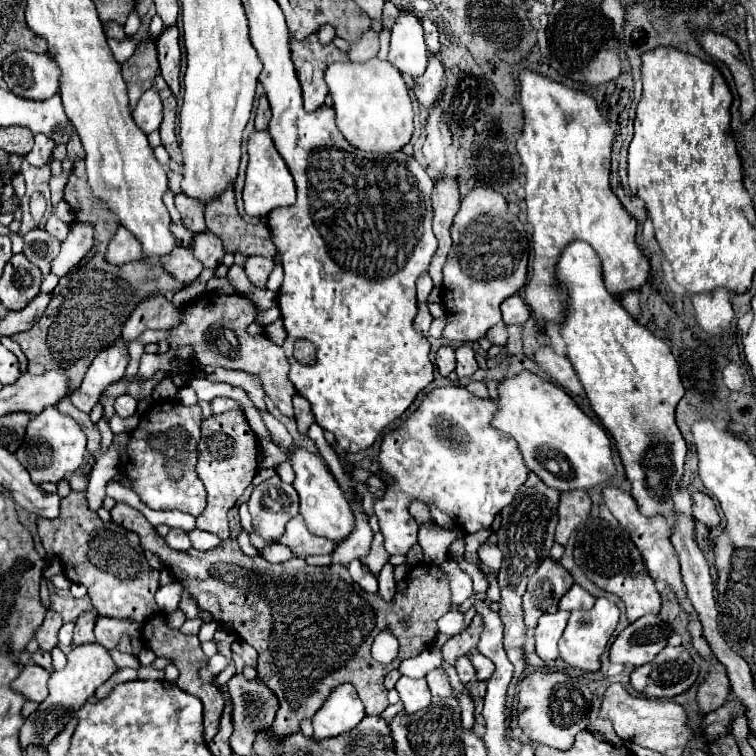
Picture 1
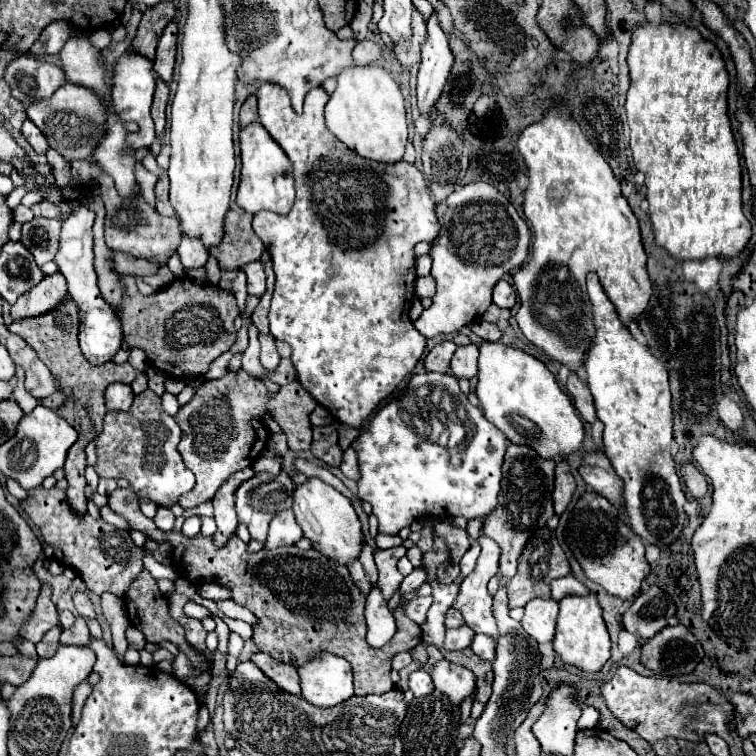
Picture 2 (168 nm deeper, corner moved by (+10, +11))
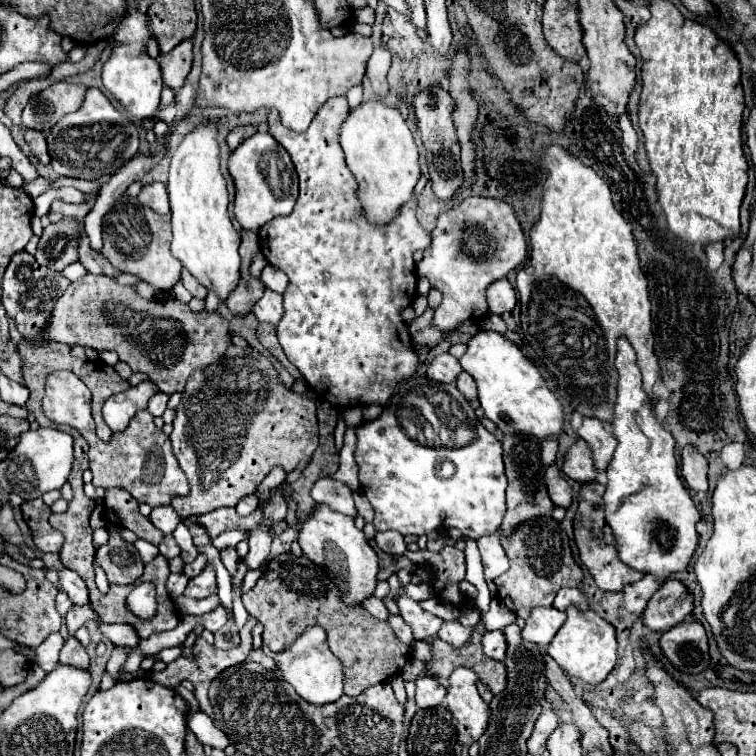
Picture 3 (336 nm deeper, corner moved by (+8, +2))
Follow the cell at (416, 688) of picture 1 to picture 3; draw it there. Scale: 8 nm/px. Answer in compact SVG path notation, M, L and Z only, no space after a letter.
M424 676L416 680L416 704L420 708L434 708L442 704L446 696L446 688L432 676Z

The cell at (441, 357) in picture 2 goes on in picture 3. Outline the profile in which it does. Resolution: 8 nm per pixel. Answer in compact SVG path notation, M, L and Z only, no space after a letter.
M446 352L446 354L436 356L436 358L430 362L430 366L428 366L428 370L426 370L426 376L428 376L430 380L434 380L434 382L454 382L454 380L458 378L460 370L462 370L460 362L458 362L452 354Z

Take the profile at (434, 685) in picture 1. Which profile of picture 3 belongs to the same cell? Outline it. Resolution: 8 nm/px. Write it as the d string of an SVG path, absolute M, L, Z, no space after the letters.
M456 668L448 682L450 686L446 692L446 708L456 720L460 744L470 746L484 734L490 708L478 694L478 676L472 670Z

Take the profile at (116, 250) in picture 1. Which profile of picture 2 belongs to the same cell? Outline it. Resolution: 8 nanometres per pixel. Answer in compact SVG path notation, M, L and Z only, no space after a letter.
M72 161L72 177L84 187L98 187L100 189L102 201L106 205L104 237L106 237L106 245L112 251L130 253L130 255L146 259L146 261L160 261L160 265L166 263L174 255L174 251L176 251L176 247L180 245L180 239L182 239L178 219L176 217L160 217L142 199L140 187L136 187L136 197L122 199L118 195L116 187L112 185L112 179L106 173L100 173L100 169L96 169L96 165L92 165L90 161Z

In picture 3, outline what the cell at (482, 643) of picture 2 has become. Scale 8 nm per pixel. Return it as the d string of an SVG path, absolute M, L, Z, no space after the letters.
M486 632L482 636L482 648L484 648L484 654L492 660L502 660L504 658L504 652L506 652L506 638L502 632Z

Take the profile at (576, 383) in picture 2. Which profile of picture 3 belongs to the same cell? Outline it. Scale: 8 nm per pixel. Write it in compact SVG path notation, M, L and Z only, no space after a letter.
M584 418L582 426L578 428L578 434L582 440L588 442L588 446L594 454L596 466L602 472L612 458L612 452L616 448L616 438L612 436L610 430L604 428L604 422L600 422L598 418Z

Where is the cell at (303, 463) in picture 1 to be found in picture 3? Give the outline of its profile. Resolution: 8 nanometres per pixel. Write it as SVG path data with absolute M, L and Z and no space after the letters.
M316 504L316 508L300 520L298 544L314 564L328 570L330 578L342 590L342 600L346 600L348 606L358 606L364 598L372 596L378 582L378 556L368 544L364 532L354 526L354 518L332 510L328 504Z

